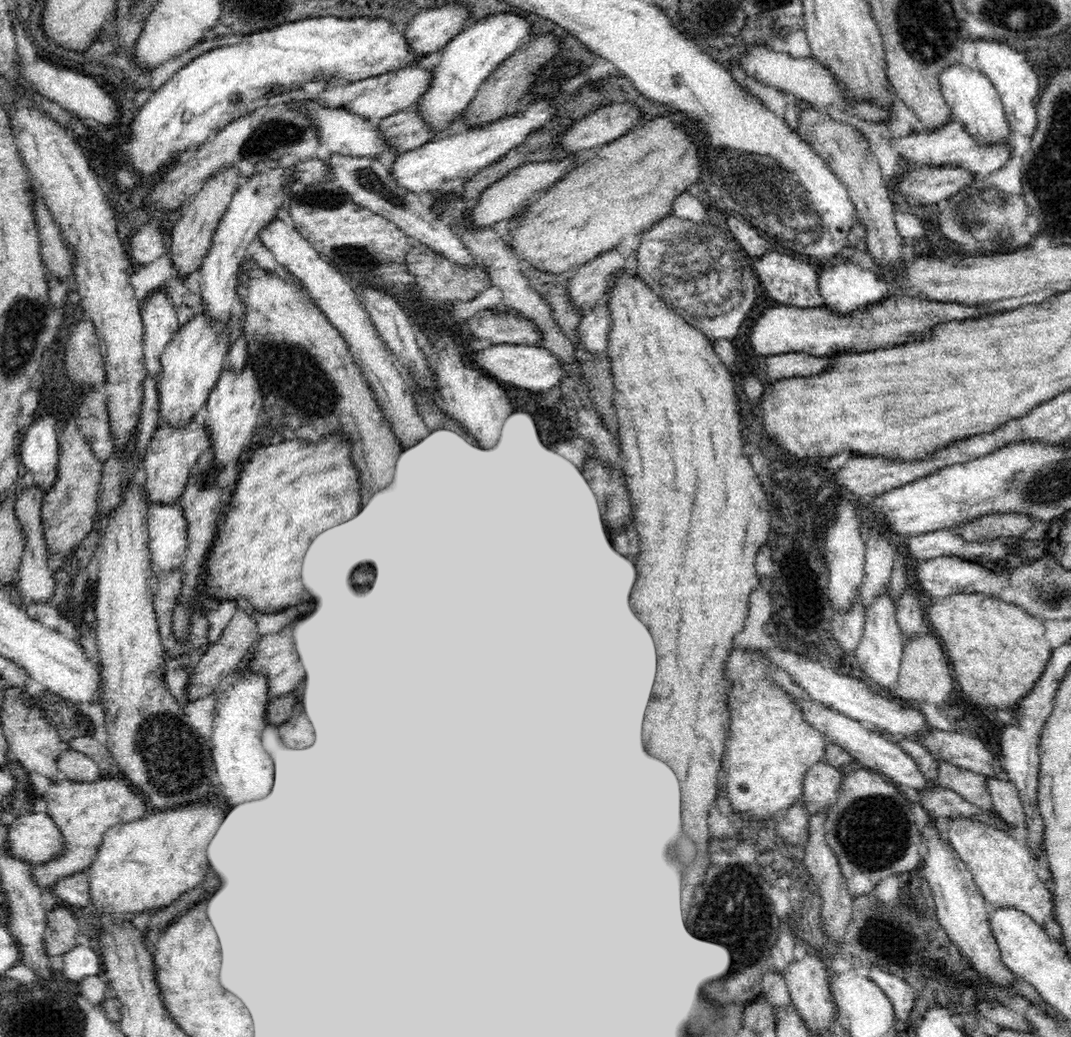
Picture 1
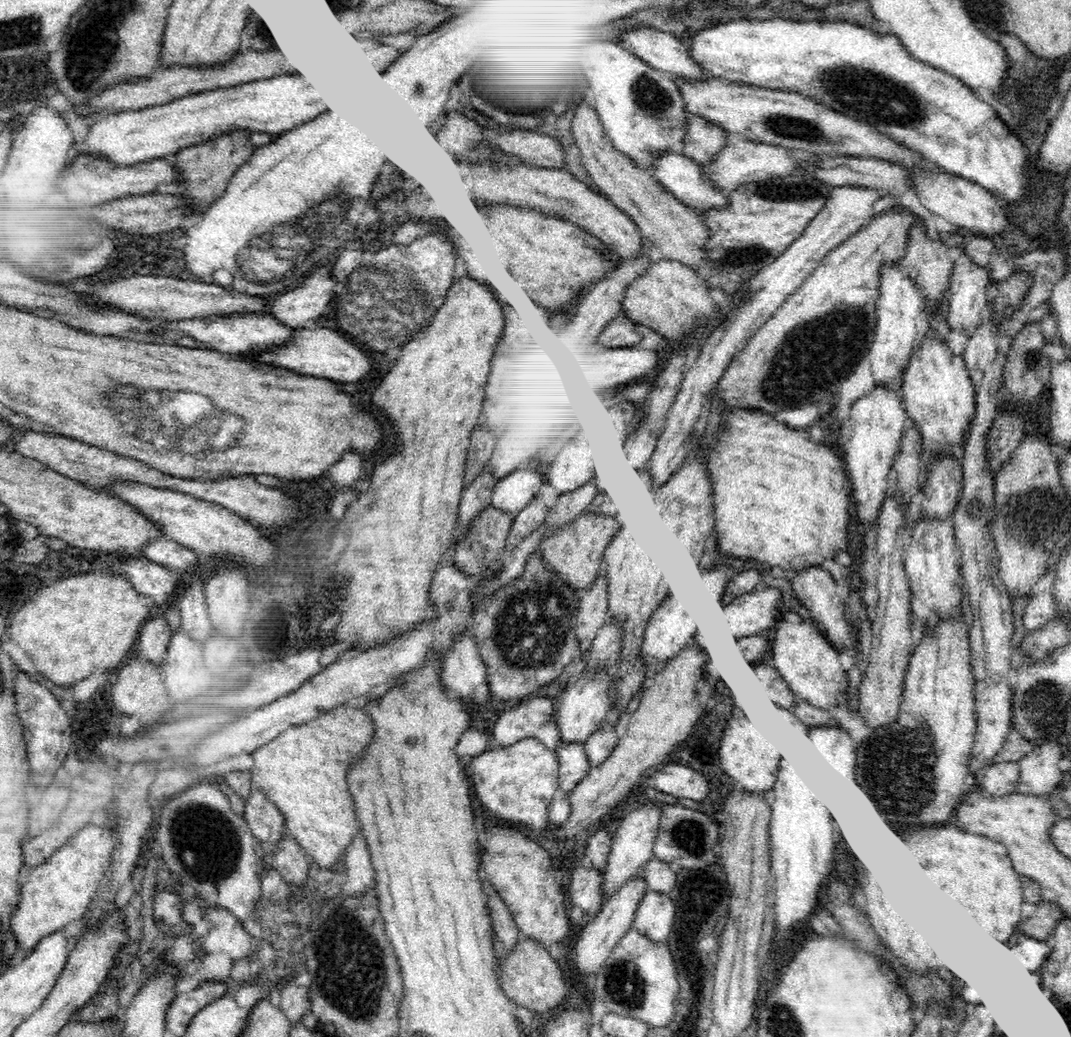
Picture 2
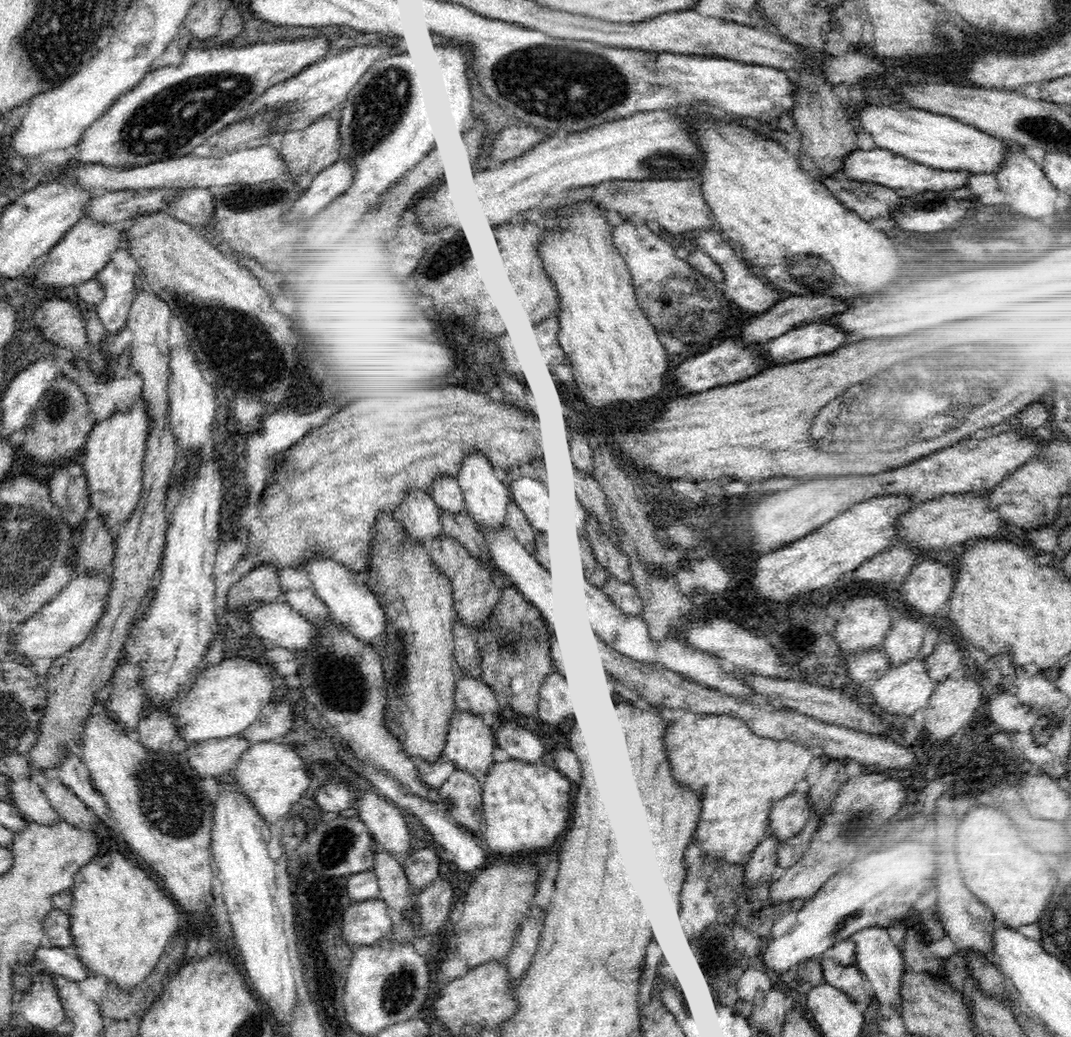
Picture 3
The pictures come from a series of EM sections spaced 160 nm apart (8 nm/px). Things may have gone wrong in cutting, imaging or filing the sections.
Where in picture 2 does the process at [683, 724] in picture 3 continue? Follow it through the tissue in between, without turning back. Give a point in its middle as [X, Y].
[303, 774]

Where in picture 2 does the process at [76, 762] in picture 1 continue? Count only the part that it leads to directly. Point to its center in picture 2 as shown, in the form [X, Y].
[1001, 778]

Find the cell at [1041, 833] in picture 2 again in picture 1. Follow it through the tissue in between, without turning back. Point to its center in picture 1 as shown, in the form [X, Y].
[84, 810]

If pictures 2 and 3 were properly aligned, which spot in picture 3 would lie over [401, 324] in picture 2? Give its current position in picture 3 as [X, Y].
[678, 330]

